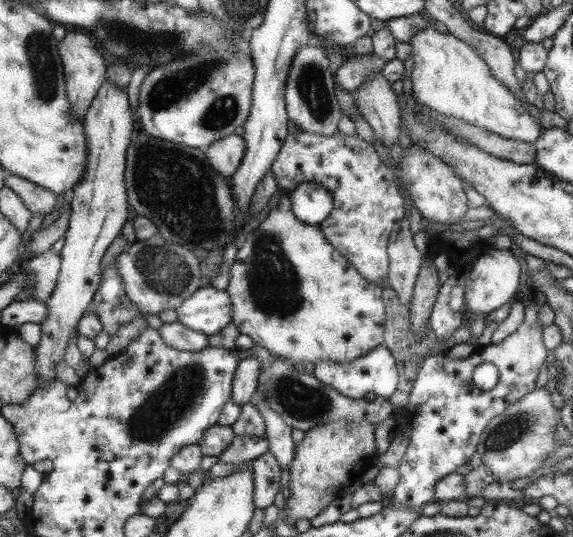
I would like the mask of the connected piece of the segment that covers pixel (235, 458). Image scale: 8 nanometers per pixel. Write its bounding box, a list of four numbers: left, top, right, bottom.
[215,435,267,465]

